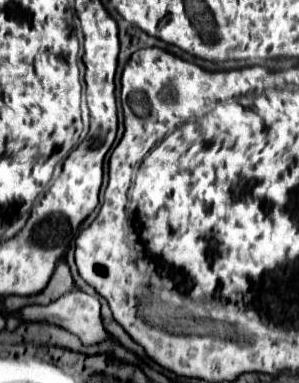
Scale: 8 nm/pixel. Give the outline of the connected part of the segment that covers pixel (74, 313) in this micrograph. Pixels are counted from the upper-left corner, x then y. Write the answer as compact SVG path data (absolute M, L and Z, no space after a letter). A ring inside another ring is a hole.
M73 288L49 306L27 306L21 310L29 322L49 322L79 336L85 346L95 346L111 340L113 336L103 328L99 314L99 300Z

